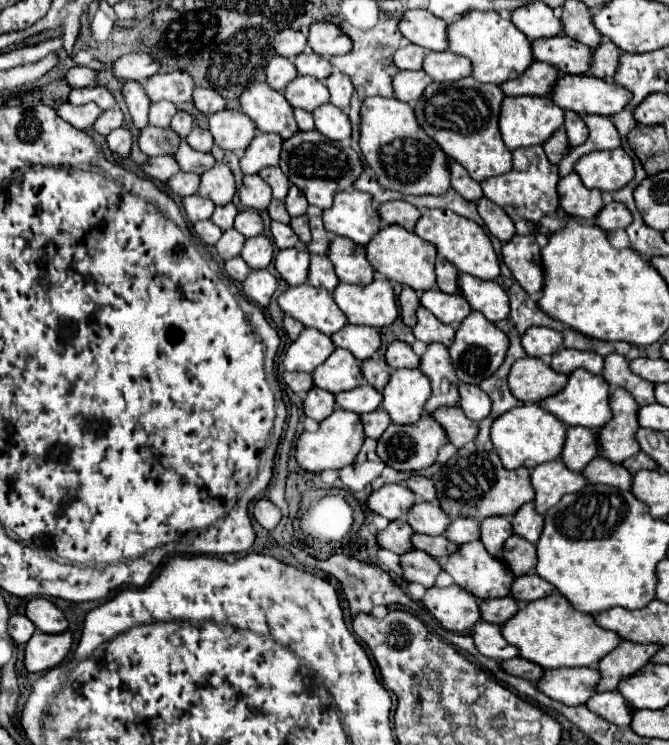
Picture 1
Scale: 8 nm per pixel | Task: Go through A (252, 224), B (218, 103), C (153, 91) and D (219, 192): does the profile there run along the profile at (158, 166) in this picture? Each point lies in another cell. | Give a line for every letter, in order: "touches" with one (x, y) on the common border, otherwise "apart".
A: apart
B: apart
C: apart
D: apart

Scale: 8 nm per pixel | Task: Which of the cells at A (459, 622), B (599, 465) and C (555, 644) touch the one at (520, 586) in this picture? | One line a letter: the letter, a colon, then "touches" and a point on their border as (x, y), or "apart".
A: apart
B: apart
C: touches (536, 599)

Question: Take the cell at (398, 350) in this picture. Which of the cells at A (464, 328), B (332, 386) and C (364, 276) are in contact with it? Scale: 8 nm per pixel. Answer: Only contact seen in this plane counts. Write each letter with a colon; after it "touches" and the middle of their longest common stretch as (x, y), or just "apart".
A: apart
B: apart
C: apart

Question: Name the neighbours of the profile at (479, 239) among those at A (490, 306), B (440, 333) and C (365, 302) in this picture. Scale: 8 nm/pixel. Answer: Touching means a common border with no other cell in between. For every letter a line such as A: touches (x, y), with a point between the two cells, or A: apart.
A: touches (477, 277)
B: apart
C: apart

